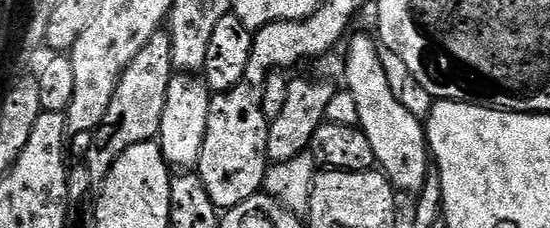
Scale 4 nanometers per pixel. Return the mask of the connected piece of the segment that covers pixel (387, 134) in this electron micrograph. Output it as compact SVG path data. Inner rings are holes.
M360 33L347 42L348 54L344 57L343 84L354 95L358 106L358 128L370 139L374 159L379 172L383 173L393 189L401 194L419 194L426 183L430 168L430 150L426 125L407 109L401 98L396 97L386 79L386 70L382 65L382 49L375 36L367 37ZM353 40L353 41L352 41ZM352 41L352 42L351 42ZM404 192L404 193L403 193Z

